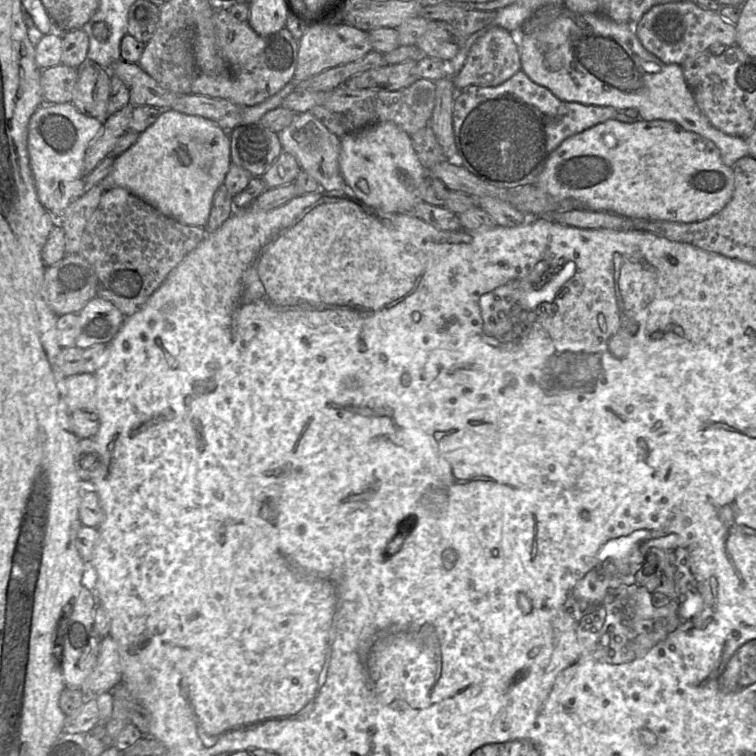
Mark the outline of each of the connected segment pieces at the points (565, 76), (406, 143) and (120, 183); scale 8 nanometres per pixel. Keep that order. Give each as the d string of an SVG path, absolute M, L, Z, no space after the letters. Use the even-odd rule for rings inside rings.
M565 9L550 24L533 32L516 29L511 33L519 50L521 69L536 84L567 102L613 107L617 110L636 109L641 120L667 120L712 141L726 166L749 156L746 139L731 136L715 128L697 106L679 64L666 64L648 52L638 39L631 23L619 23L594 13L577 14Z
M381 122L353 132L341 139L339 165L347 184L347 191L360 203L370 208L377 208L387 213L411 214L422 200L421 185L425 174L414 149L412 138L392 122Z
M164 109L160 113L155 123L153 123L139 135L136 143L126 152L115 158L111 173L99 184L101 185L103 191L110 190L114 186L122 187L144 200L146 203L161 212L163 215L172 218L183 225L205 227L208 223L214 194L220 188L220 186L223 185L230 165L230 140L228 132L224 131L215 122L201 116L187 115L172 109Z

